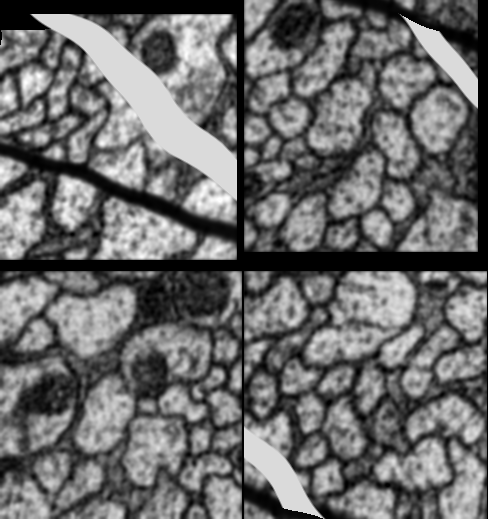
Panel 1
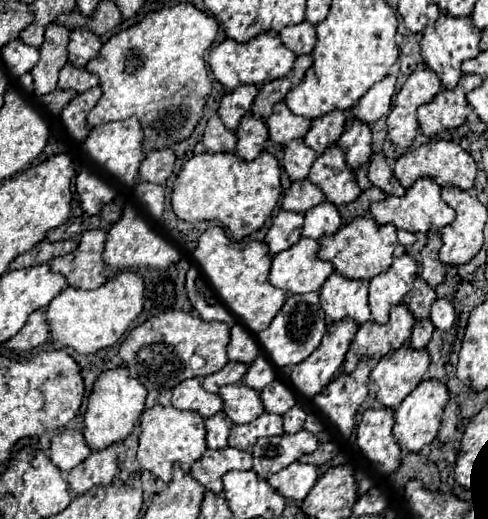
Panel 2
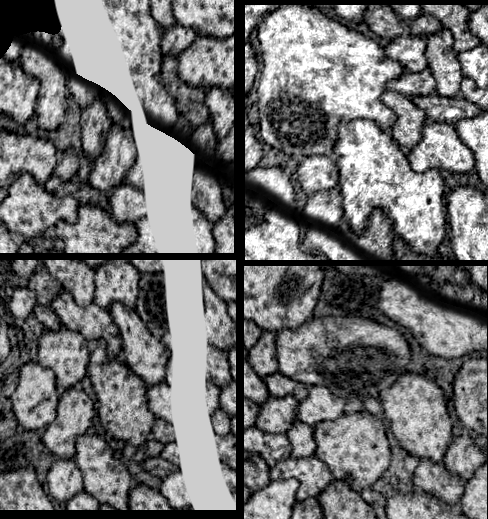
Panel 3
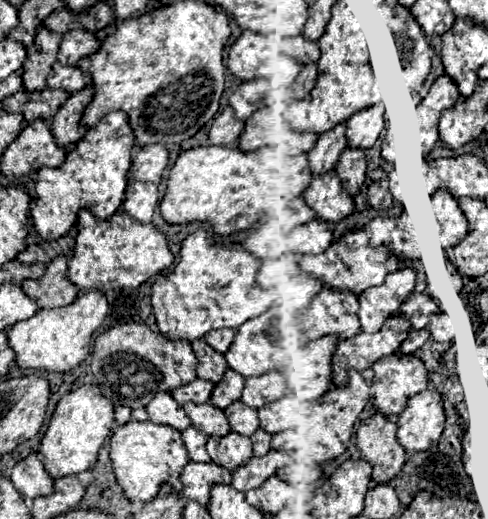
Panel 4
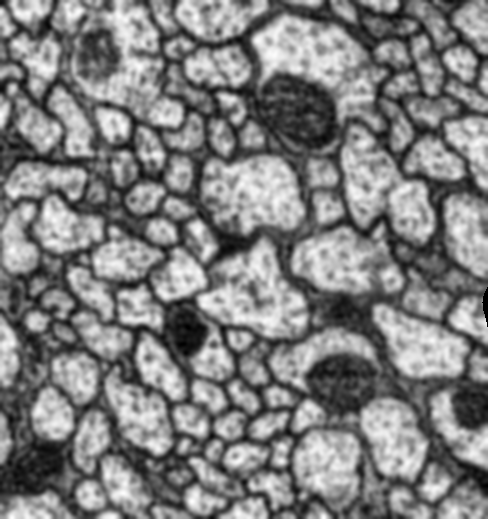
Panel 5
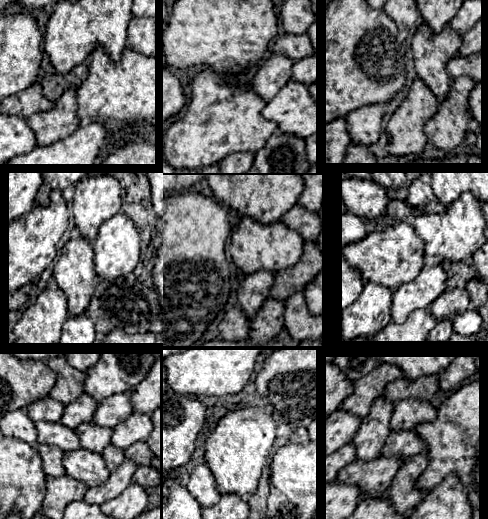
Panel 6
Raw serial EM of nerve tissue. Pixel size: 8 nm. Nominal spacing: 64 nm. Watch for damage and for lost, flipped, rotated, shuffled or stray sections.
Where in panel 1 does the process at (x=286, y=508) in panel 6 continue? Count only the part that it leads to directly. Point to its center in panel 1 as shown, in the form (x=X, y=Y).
(x=154, y=444)

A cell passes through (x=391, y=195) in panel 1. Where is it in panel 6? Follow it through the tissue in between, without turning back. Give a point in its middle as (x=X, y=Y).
(x=78, y=334)

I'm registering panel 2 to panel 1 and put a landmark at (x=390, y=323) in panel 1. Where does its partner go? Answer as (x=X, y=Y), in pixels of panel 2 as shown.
(x=370, y=62)

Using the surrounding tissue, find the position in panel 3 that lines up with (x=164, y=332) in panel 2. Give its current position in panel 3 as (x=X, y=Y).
(x=343, y=335)

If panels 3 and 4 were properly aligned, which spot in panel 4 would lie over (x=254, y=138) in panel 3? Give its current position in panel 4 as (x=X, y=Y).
(x=219, y=112)

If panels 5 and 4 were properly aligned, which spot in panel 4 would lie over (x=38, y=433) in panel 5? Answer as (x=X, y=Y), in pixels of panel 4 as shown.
(x=435, y=445)

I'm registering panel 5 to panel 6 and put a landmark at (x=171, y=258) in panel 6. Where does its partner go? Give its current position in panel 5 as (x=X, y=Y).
(x=310, y=77)

